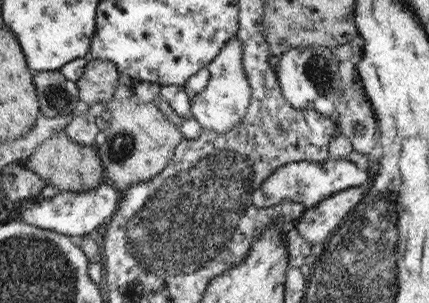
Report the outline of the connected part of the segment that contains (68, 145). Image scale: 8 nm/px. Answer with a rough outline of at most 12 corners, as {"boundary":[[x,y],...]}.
{"boundary":[[62,129],[27,159],[47,186],[81,193],[106,182],[95,145]]}

